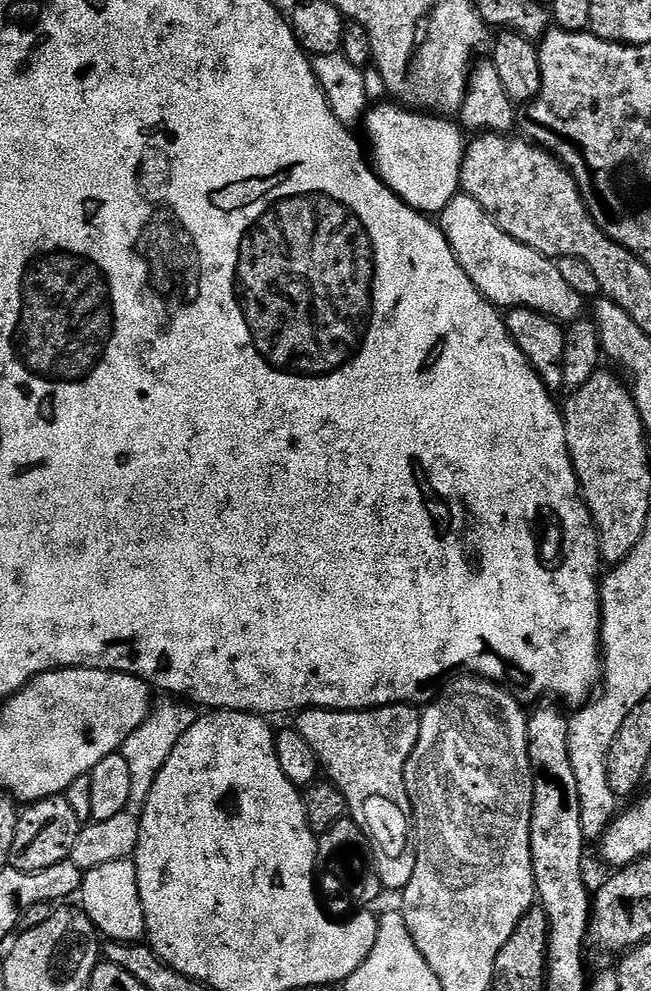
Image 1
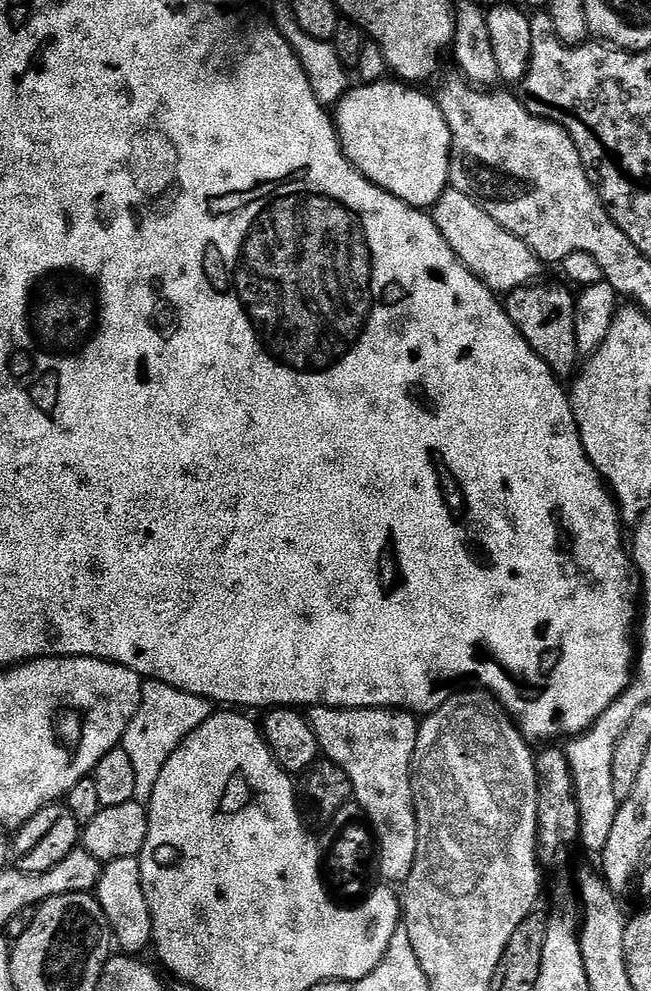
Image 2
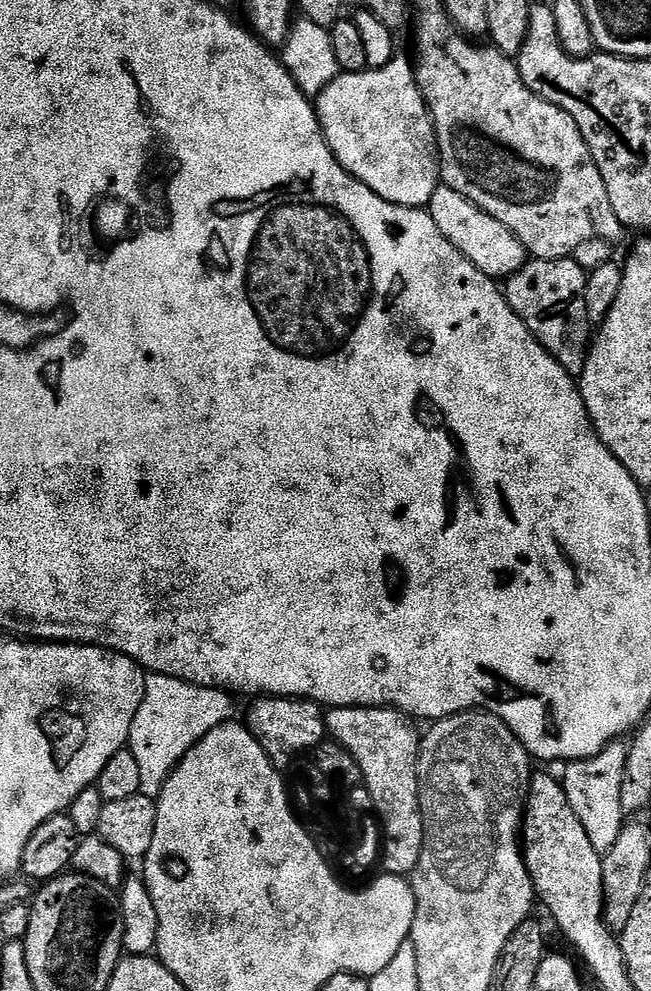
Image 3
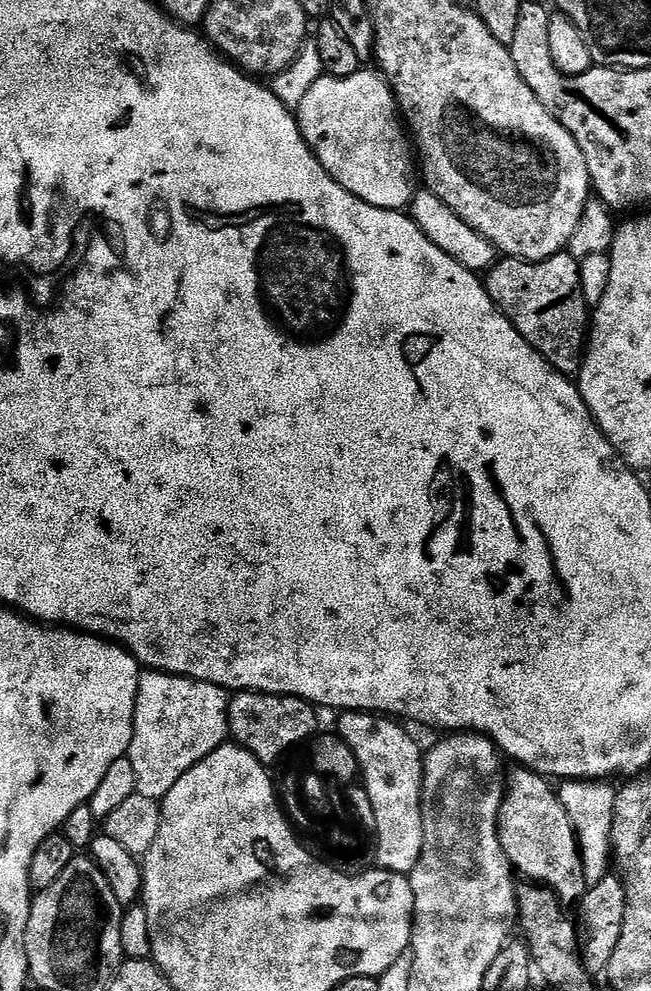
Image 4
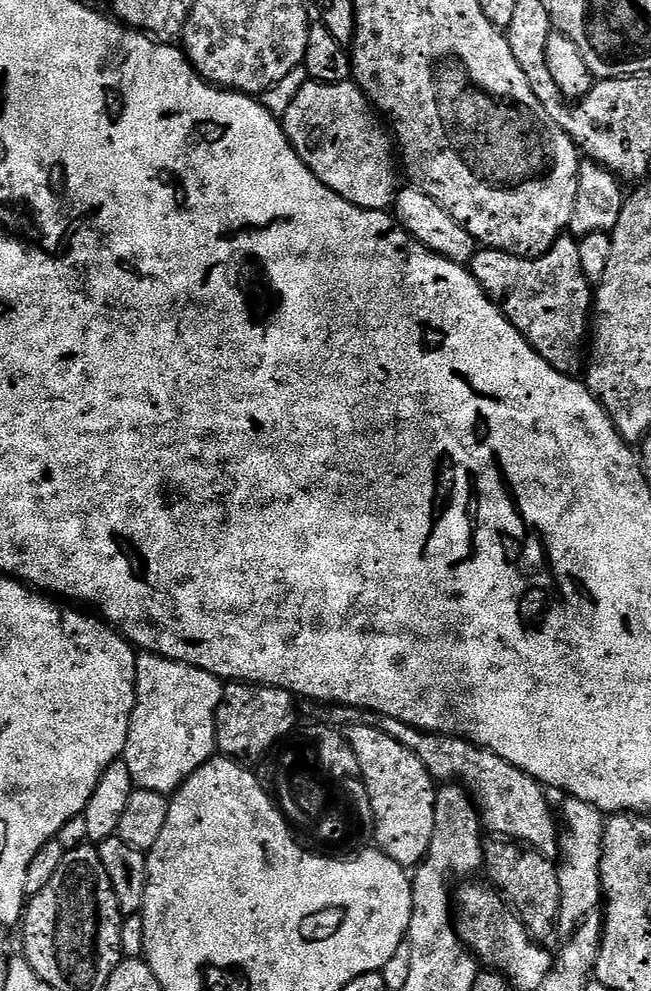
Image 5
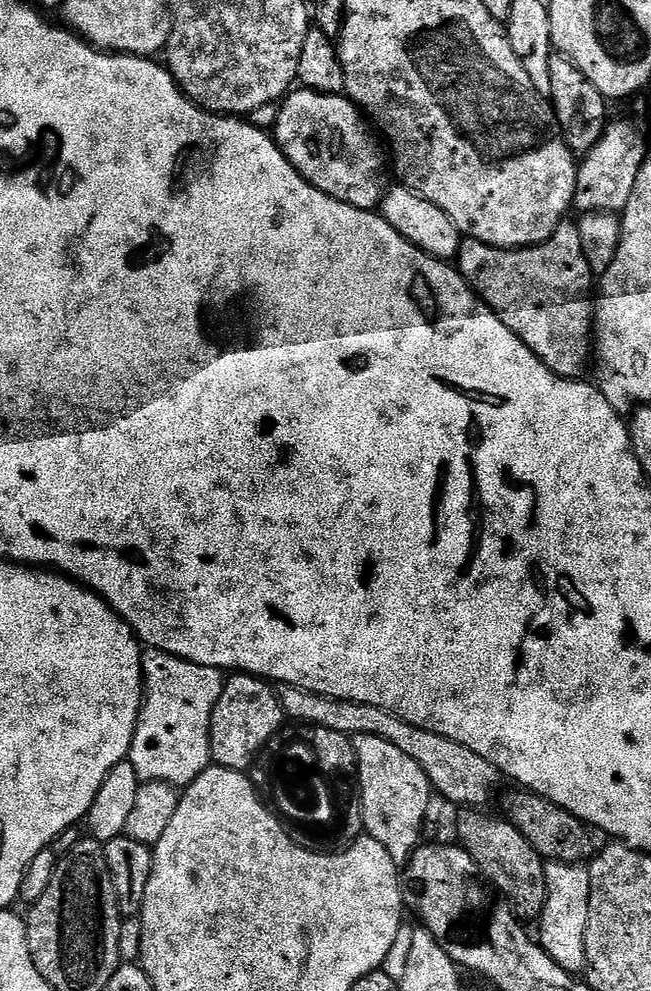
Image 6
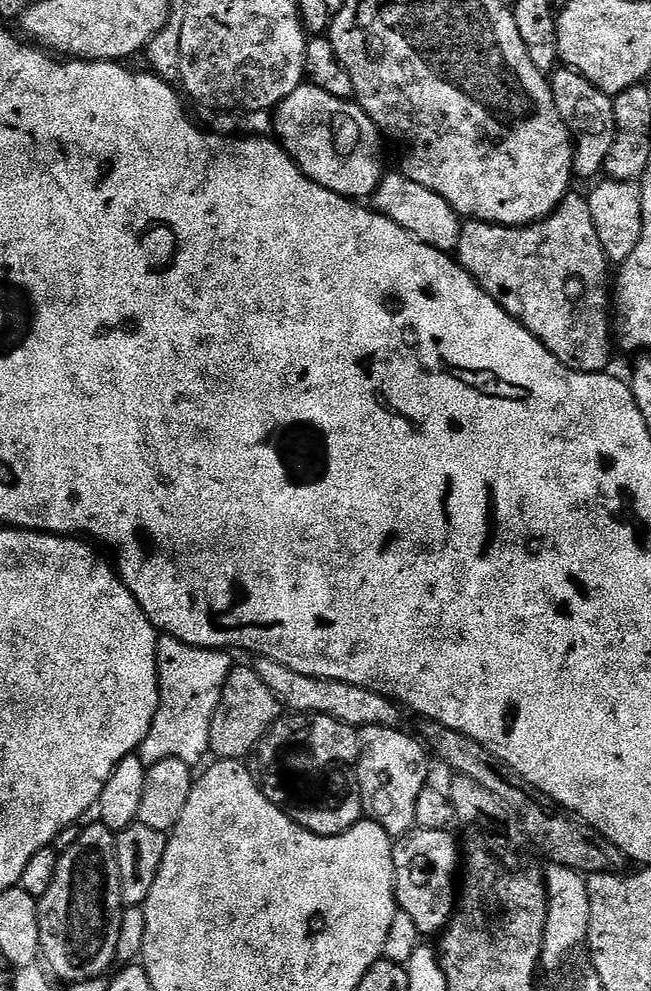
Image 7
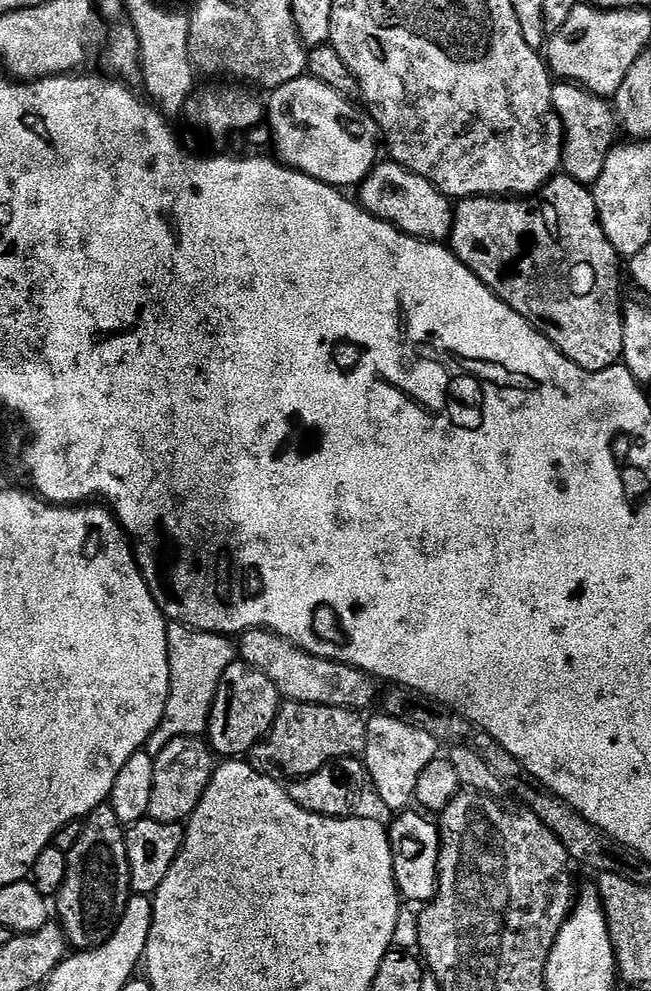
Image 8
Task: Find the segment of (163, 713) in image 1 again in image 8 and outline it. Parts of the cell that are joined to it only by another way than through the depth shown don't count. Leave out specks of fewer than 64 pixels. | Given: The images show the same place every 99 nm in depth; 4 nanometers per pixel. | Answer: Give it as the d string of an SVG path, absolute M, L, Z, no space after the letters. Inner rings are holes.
M180 626L168 637L170 662L170 696L166 702L160 725L149 738L146 751L156 757L170 742L183 736L199 737L207 729L212 699L218 690L222 674L237 659L238 652L227 635L215 632L197 632Z

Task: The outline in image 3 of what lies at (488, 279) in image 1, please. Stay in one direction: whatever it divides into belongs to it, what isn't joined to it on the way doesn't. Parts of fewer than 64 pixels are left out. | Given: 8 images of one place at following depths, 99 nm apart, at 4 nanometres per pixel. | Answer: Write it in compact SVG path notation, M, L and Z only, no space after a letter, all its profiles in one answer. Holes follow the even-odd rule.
M436 187L426 206L426 212L432 215L431 223L439 235L447 238L447 241L465 259L468 259L475 269L487 277L507 278L524 267L526 253L520 244L520 239L509 228L502 226L502 222L490 218L490 214L483 212L478 205L472 204L465 196L455 192L453 188Z

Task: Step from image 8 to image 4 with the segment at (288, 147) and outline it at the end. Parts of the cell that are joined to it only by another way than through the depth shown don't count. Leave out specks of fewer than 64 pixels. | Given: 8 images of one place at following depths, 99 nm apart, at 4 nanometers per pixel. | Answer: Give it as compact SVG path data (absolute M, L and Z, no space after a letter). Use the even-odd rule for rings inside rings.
M361 70L350 74L350 78L334 78L324 74L320 80L314 82L298 109L300 132L304 135L308 149L315 154L321 166L346 191L375 208L404 210L411 205L414 195L414 187L412 188L414 152L410 147L410 140L406 135L392 87L379 71L371 71Z

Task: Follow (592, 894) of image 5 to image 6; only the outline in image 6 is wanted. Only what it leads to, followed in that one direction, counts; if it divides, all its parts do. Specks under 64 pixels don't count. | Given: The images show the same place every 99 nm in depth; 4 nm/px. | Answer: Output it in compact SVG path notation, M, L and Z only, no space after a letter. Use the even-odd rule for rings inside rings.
M549 861L546 865L547 902L539 917L538 942L563 969L573 974L585 971L585 936L589 925L592 878L589 869L578 862Z

